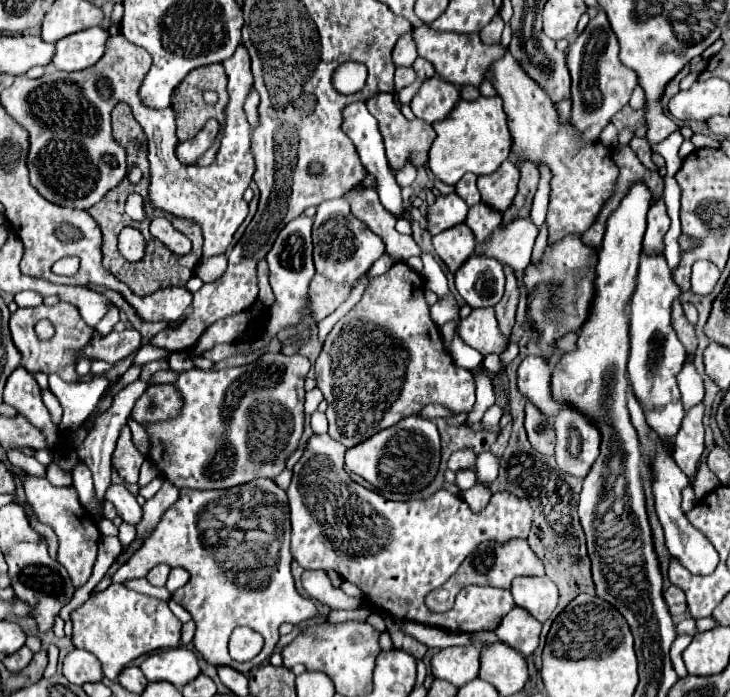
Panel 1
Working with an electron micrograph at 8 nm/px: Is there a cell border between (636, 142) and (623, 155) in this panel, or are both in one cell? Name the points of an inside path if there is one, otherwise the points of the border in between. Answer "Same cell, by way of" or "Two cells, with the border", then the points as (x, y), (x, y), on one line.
Two cells, with the border (629, 144), (631, 149), (635, 152), (635, 154), (637, 154), (640, 161), (645, 167), (652, 171), (659, 171)

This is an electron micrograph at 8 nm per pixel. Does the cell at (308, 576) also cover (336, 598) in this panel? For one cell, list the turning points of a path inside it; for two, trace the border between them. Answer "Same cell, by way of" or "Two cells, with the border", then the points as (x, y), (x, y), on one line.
Same cell, by way of (322, 587)

